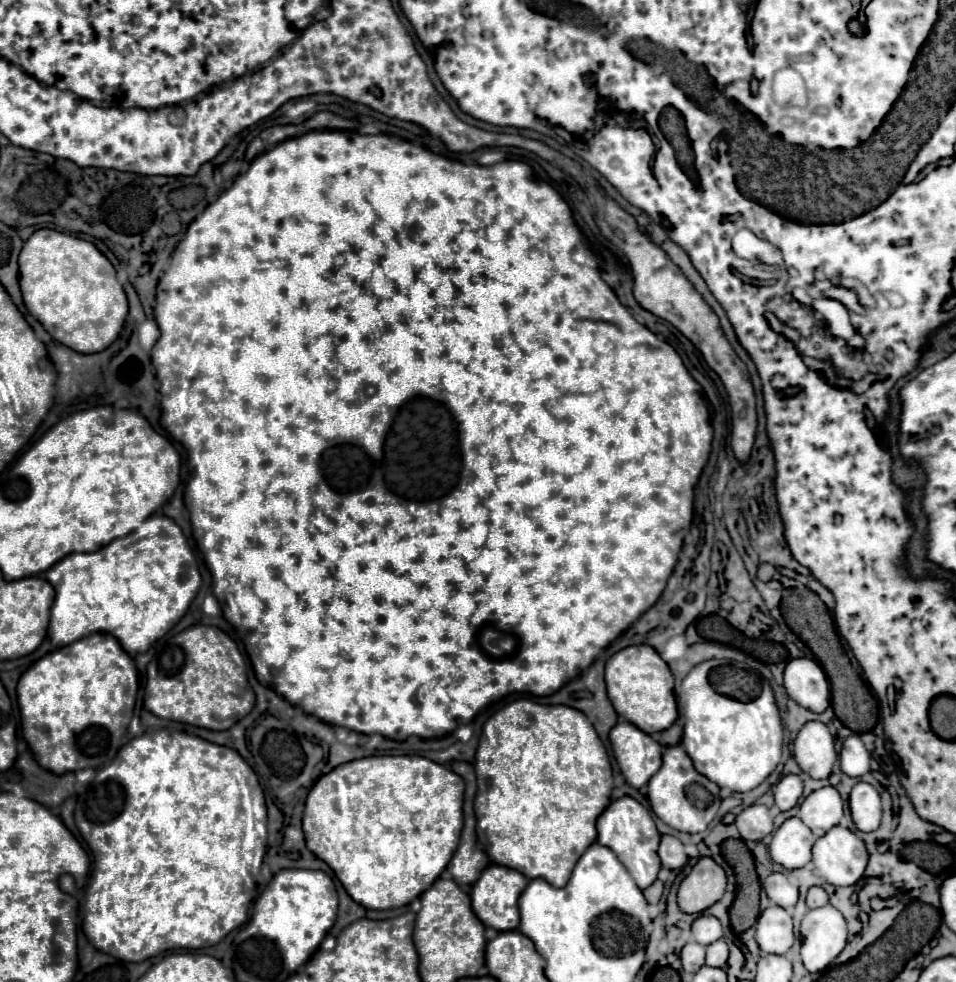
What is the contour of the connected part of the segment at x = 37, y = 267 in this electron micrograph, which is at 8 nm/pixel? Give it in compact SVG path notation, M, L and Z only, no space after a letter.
M53 229L35 231L19 255L19 285L27 311L55 341L77 353L107 349L123 329L127 317L125 291L109 259L89 241Z

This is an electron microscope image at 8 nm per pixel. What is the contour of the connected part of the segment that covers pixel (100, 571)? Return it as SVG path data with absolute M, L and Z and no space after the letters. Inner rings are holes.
M151 517L135 533L115 539L99 551L67 555L59 563L55 563L45 575L55 589L55 603L51 607L49 621L51 643L55 647L65 647L91 633L111 633L129 655L145 653L185 615L189 603L197 595L201 575L191 563L195 563L195 557L181 529L167 517Z

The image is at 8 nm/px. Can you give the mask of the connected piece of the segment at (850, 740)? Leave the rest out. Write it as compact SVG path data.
M851 735L843 741L839 761L841 761L843 773L849 777L861 777L861 775L869 773L871 757L869 757L869 751L865 749L859 735Z

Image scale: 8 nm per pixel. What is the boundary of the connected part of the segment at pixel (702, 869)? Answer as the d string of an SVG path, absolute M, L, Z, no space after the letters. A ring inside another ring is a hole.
M701 857L691 873L681 881L677 903L683 913L701 913L717 903L725 893L725 871L711 859Z

